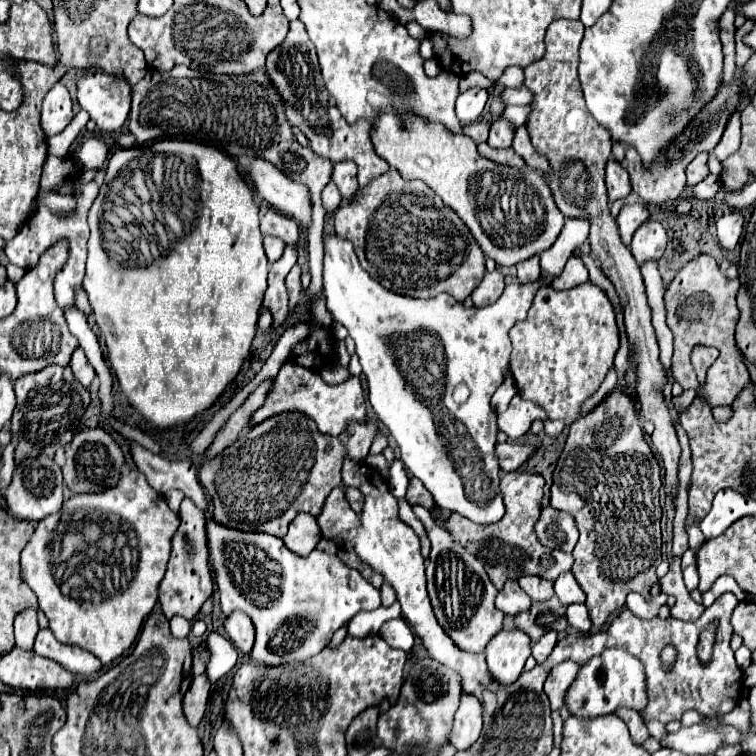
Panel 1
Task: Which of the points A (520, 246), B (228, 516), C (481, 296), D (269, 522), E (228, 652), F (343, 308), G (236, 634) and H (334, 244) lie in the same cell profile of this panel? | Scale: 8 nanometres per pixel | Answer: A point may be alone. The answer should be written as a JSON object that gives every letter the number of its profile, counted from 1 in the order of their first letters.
{"A":1,"B":2,"C":3,"D":2,"E":4,"F":5,"G":6,"H":5}

